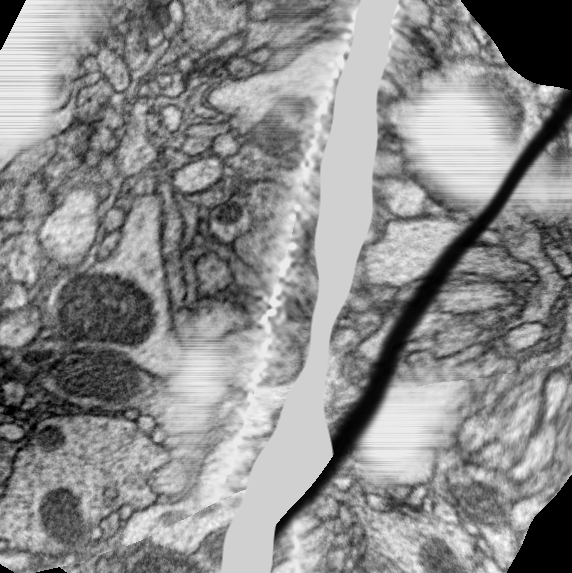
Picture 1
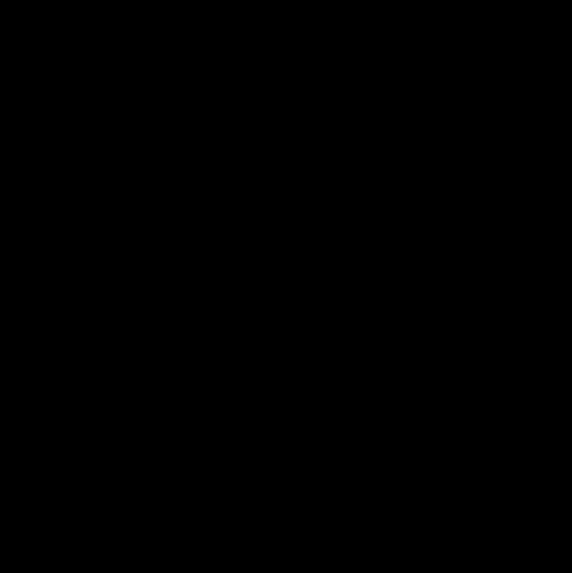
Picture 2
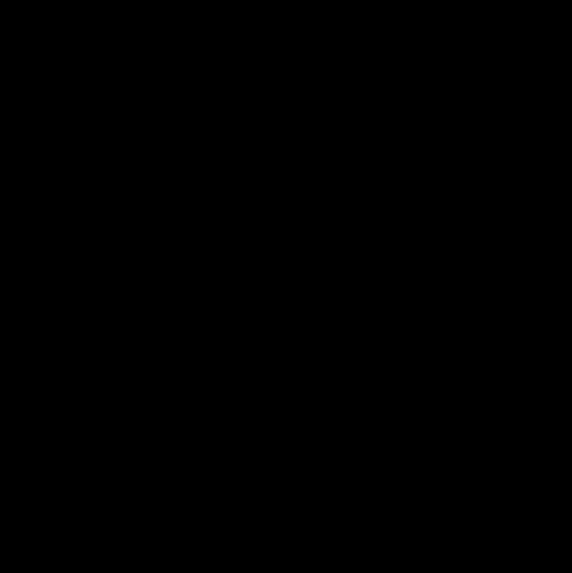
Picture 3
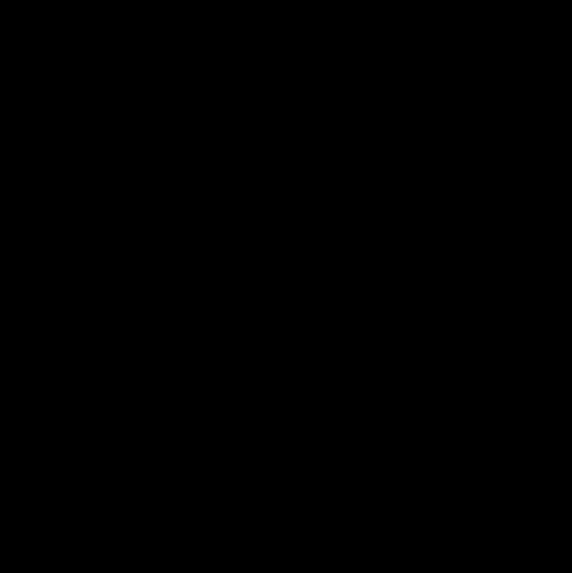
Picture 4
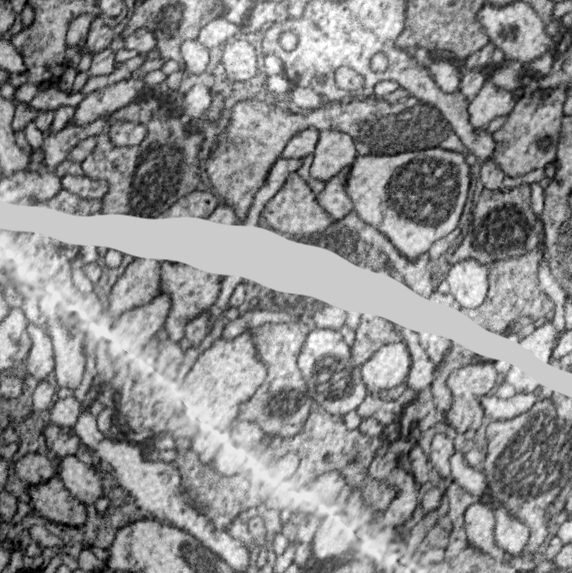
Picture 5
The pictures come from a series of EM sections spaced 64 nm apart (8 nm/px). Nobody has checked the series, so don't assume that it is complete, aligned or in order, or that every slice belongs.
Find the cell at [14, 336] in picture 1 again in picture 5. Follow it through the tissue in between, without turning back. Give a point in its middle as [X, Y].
[490, 102]

